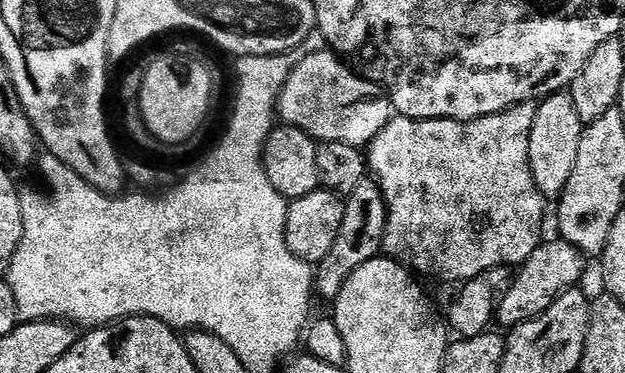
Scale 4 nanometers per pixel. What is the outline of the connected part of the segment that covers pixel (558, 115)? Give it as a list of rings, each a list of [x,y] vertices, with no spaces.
[[[570,91],[551,92],[543,101],[538,101],[535,121],[531,127],[531,160],[536,179],[544,193],[558,193],[562,189],[568,172],[575,164],[584,127],[584,117],[579,115],[578,106]]]

